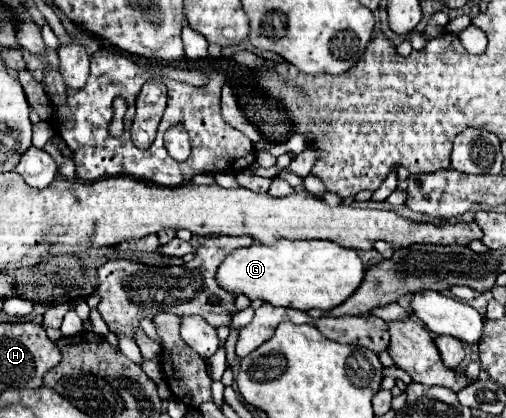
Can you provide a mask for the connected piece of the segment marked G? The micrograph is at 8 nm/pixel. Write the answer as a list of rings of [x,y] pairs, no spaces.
[[[278,240],[274,246],[252,244],[250,248],[232,252],[220,264],[216,280],[232,294],[246,294],[250,300],[262,298],[274,306],[290,306],[296,310],[310,310],[310,308],[330,310],[336,304],[342,304],[348,296],[352,296],[352,292],[360,286],[364,272],[366,272],[366,266],[354,248],[344,248],[330,240],[306,240],[306,242]]]

